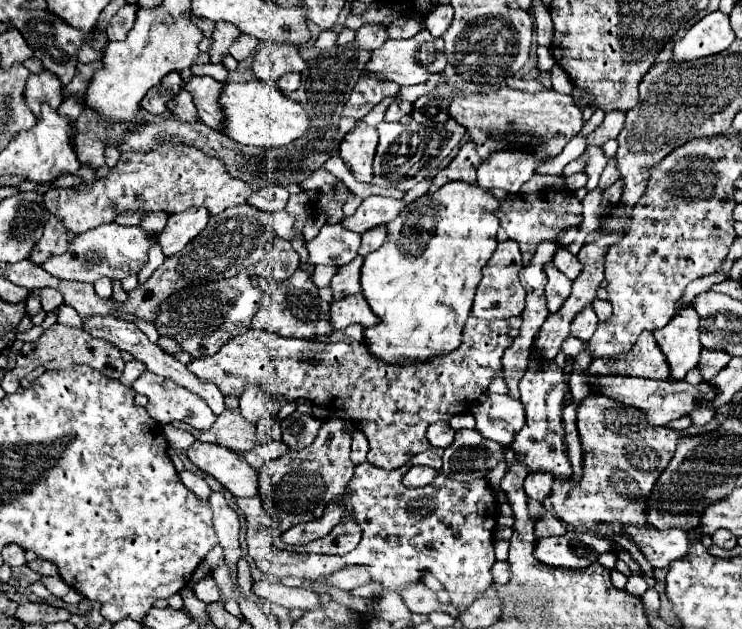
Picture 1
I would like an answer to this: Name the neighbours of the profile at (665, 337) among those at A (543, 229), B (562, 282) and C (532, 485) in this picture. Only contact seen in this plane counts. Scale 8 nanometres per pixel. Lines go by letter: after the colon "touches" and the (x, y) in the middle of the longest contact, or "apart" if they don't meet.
A: apart
B: apart
C: apart

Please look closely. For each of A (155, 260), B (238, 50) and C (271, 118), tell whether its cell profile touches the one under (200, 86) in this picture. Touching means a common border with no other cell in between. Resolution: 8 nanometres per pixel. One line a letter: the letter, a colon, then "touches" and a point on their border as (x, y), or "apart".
A: apart
B: apart
C: touches (218, 104)

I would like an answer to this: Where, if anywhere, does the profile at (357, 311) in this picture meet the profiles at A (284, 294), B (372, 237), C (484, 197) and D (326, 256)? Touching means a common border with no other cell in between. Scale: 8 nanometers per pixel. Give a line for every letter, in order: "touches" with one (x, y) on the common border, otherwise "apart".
A: touches (329, 319)
B: apart
C: touches (370, 311)
D: apart

